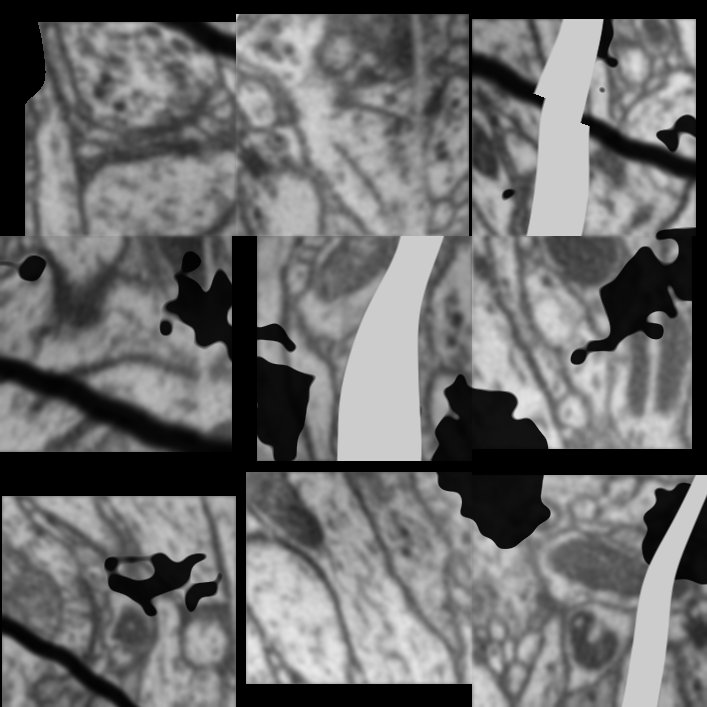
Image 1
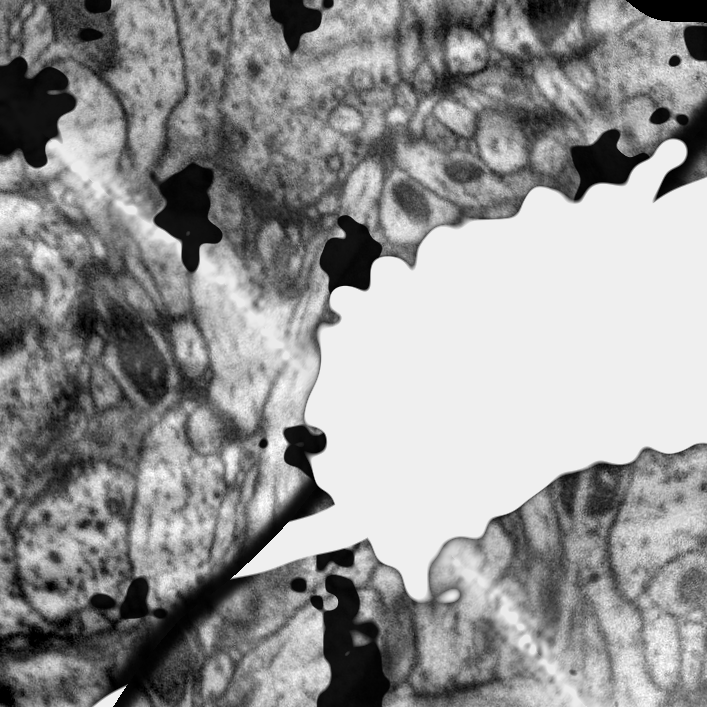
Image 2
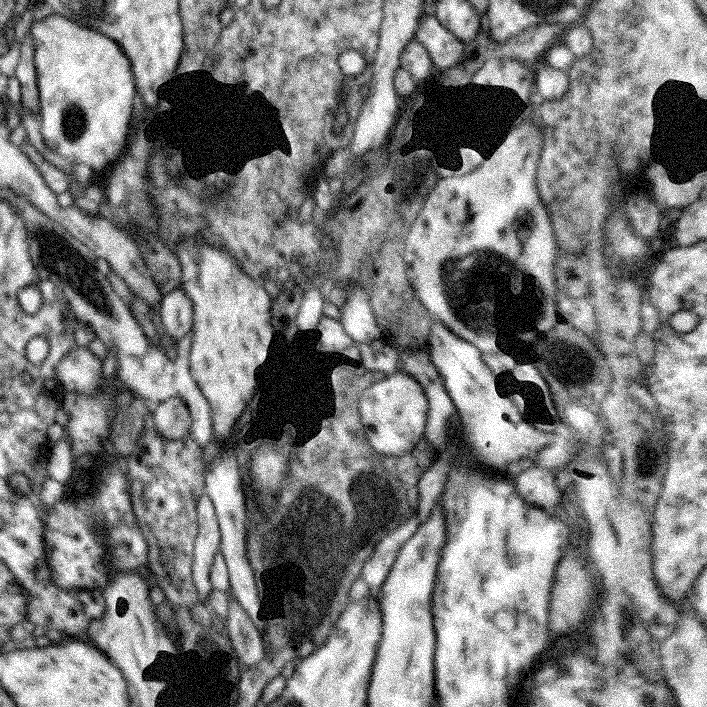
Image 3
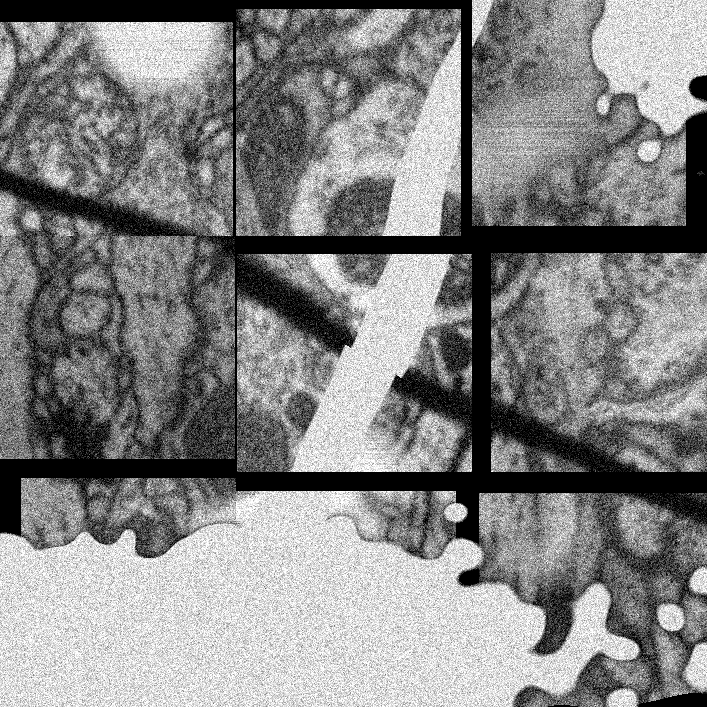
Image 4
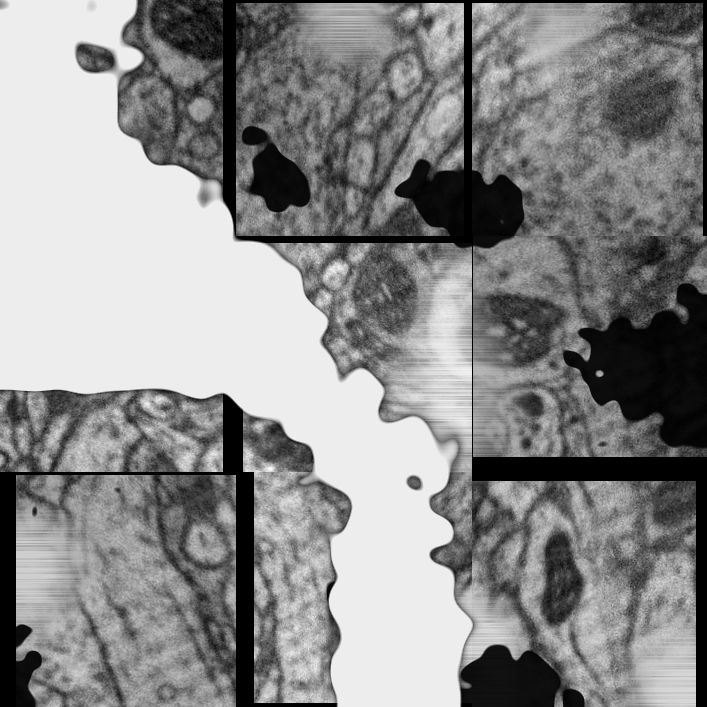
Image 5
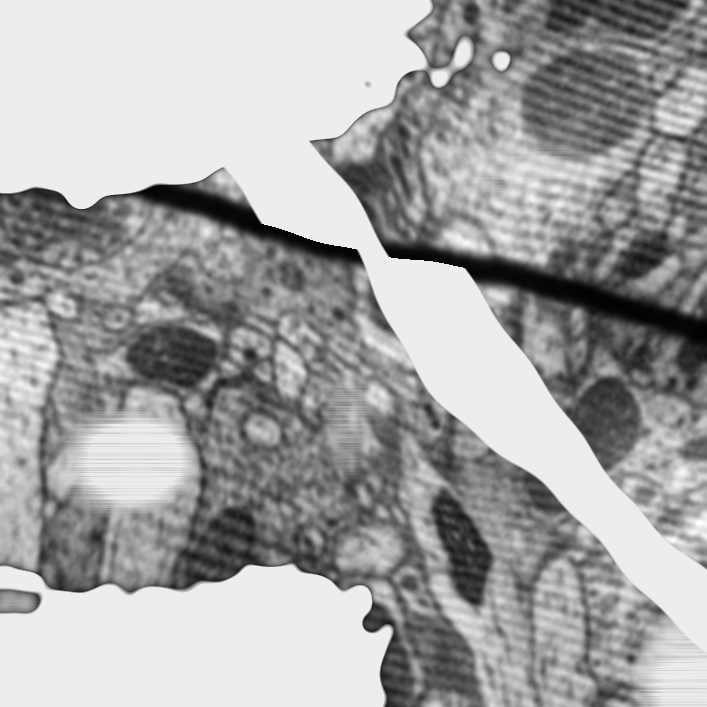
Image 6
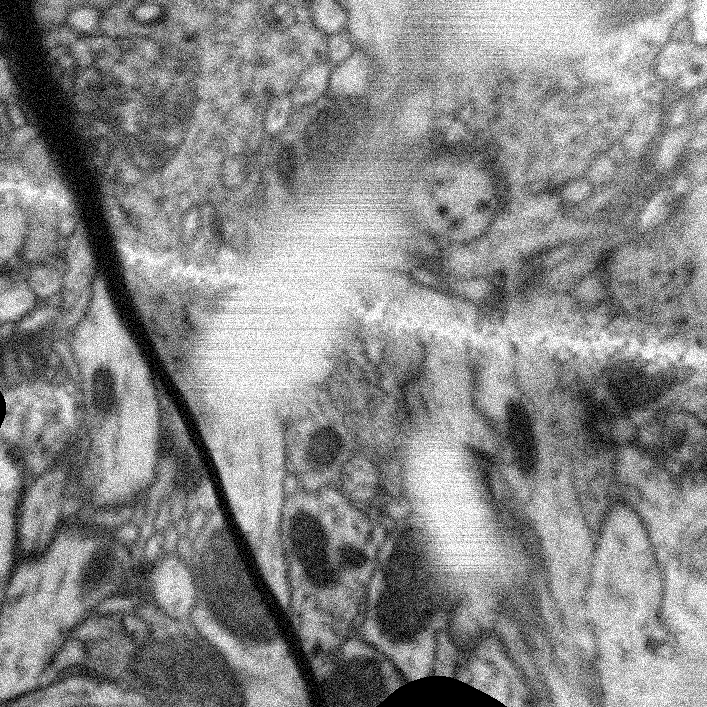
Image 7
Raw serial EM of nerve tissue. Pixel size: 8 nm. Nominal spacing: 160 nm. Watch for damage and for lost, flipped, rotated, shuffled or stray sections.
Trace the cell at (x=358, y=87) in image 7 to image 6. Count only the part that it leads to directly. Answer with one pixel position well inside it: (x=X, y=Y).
(x=358, y=133)

